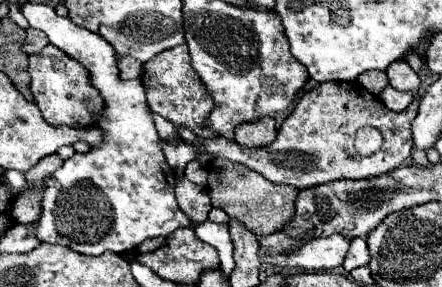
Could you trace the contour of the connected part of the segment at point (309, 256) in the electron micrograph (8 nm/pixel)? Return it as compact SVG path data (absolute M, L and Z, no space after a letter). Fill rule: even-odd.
M339 234L329 238L313 238L307 244L303 242L293 252L259 252L261 262L275 266L291 266L305 270L331 270L343 264L343 258L349 250L349 240Z

